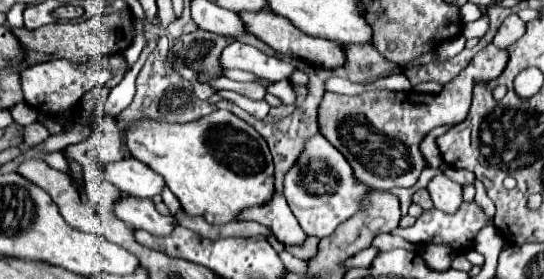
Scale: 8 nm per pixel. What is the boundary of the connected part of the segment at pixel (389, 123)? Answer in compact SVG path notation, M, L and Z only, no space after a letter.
M488 45L440 95L416 91L372 91L358 97L326 93L320 103L320 133L344 153L356 177L372 189L390 191L394 187L412 187L426 167L420 153L420 141L438 125L456 125L466 119L472 105L476 83L496 79L508 65L508 51Z

